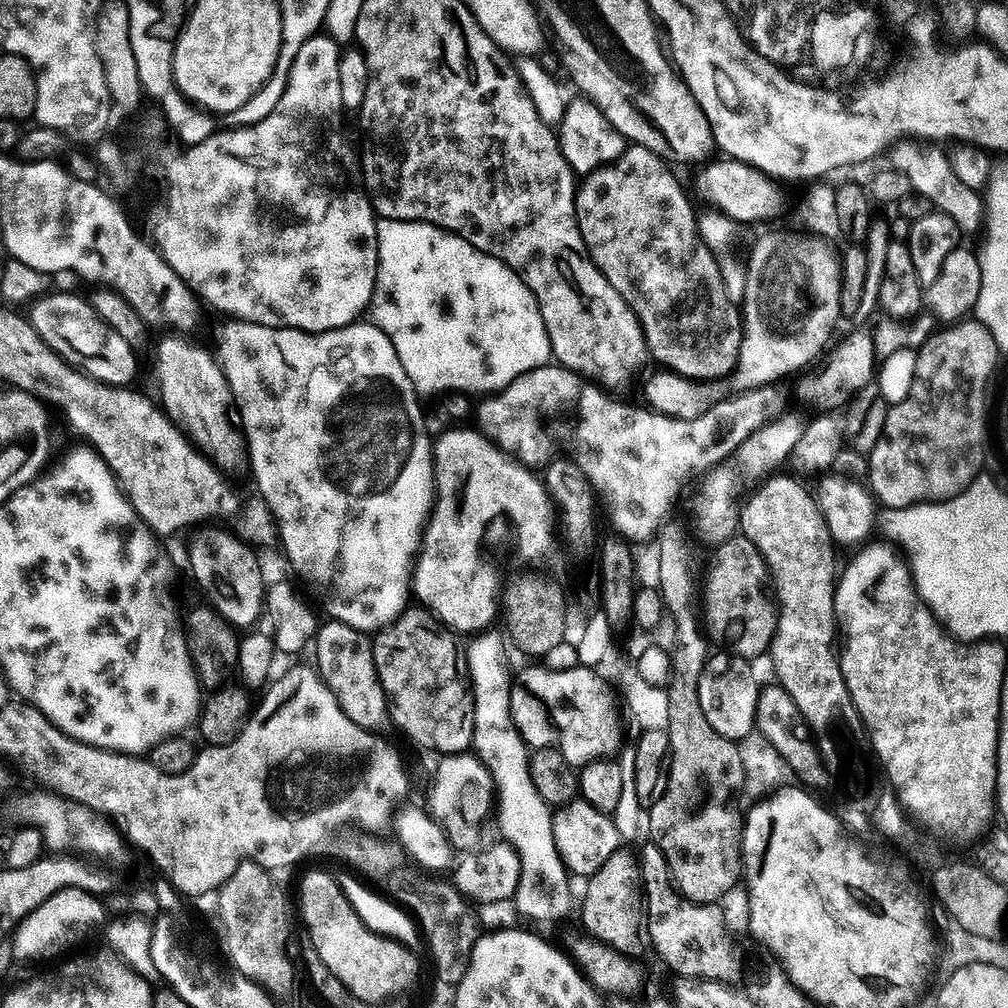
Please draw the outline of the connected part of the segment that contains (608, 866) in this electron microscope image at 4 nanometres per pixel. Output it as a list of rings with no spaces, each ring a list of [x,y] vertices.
[[[619,850],[612,854],[606,864],[594,875],[588,877],[584,884],[584,905],[579,905],[580,920],[584,923],[583,931],[593,940],[601,940],[603,944],[609,944],[616,952],[632,954],[632,951],[642,940],[642,929],[646,924],[646,906],[642,901],[642,885],[640,883],[640,865],[637,857],[632,856],[626,850]]]

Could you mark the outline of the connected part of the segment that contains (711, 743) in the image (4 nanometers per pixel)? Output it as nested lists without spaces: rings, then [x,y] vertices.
[[[680,682],[676,684],[674,692],[667,692],[669,700],[669,722],[667,726],[668,733],[668,751],[670,759],[668,762],[668,781],[666,782],[666,794],[662,794],[662,798],[658,798],[658,802],[654,802],[654,806],[647,809],[648,828],[652,832],[656,832],[655,839],[658,841],[658,850],[664,855],[664,861],[668,863],[668,875],[676,889],[685,900],[693,900],[695,904],[715,904],[721,898],[722,894],[726,894],[726,890],[737,887],[742,880],[742,865],[740,862],[740,834],[742,831],[741,813],[736,813],[736,808],[732,805],[732,799],[744,787],[744,771],[742,770],[742,754],[740,753],[740,745],[735,740],[728,740],[722,734],[718,734],[718,730],[714,730],[714,726],[710,726],[710,722],[706,722],[706,714],[702,714],[702,706],[698,700],[694,700],[694,686],[682,688]]]

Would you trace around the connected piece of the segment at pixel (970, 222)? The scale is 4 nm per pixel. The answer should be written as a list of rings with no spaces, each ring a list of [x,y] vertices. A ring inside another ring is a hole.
[[[912,140],[901,141],[891,149],[890,160],[891,167],[906,174],[911,184],[911,191],[918,193],[920,196],[930,198],[933,209],[937,212],[945,212],[950,218],[954,218],[954,222],[959,226],[961,233],[981,231],[982,225],[985,223],[985,201],[982,199],[980,192],[970,190],[970,186],[962,186],[962,182],[958,178],[958,174],[954,174],[952,162],[949,153],[943,152],[943,147],[933,146],[928,142],[915,142]]]

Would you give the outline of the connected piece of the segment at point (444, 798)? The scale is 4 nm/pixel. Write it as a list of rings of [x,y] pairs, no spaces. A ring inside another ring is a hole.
[[[471,751],[444,754],[437,760],[440,761],[436,764],[436,777],[432,780],[432,789],[428,792],[426,811],[439,824],[440,829],[448,834],[448,839],[454,842],[457,849],[475,849],[477,847],[475,844],[479,842],[480,835],[484,832],[484,823],[487,820],[489,823],[494,812],[494,787],[491,774],[487,766]]]

